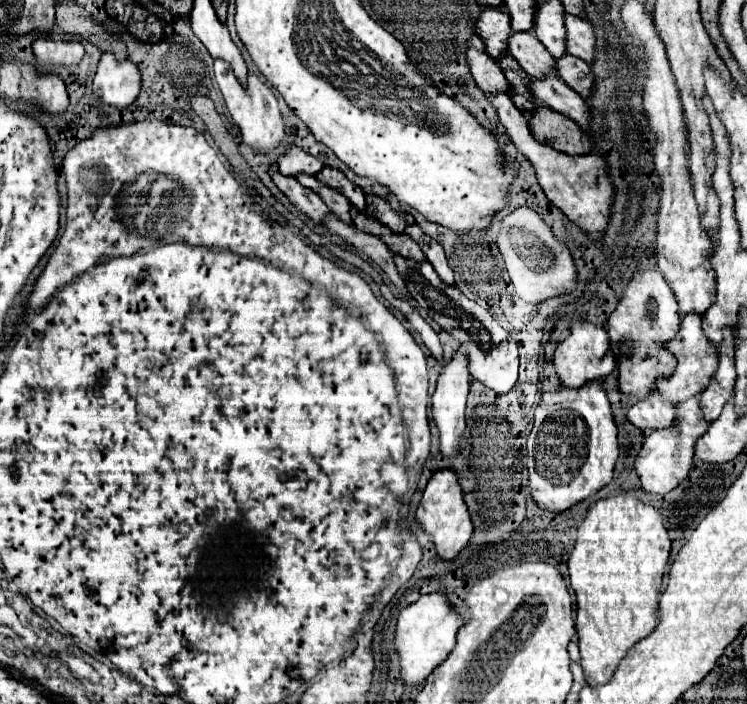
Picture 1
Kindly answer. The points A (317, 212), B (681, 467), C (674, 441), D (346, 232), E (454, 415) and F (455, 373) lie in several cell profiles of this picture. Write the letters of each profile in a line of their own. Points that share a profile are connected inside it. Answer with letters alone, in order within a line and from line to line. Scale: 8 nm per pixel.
A
B C
D
E F

